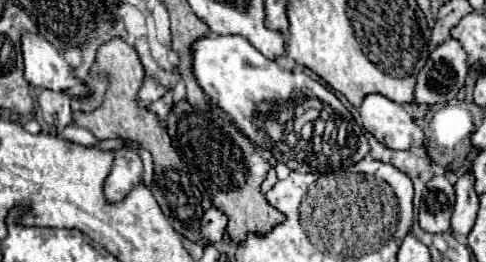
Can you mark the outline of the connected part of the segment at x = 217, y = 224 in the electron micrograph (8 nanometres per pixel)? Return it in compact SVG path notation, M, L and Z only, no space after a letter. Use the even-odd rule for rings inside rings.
M216 207L208 209L204 213L204 221L202 221L204 237L208 237L210 243L218 243L226 231L226 223L228 223L228 217L220 209L216 209Z

